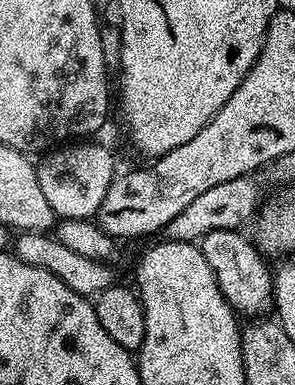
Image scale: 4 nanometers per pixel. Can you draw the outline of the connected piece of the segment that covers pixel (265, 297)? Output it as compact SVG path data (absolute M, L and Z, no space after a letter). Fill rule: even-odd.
M239 230L211 231L202 236L198 246L202 257L212 266L212 272L220 286L224 299L232 310L246 317L264 317L273 310L274 292L272 289L273 272L263 263L261 250L251 243Z

